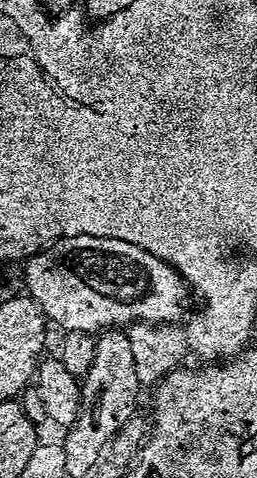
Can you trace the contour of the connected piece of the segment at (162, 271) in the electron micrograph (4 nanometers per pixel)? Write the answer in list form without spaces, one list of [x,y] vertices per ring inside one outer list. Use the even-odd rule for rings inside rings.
[[[94,240],[94,252],[54,252],[43,250],[24,261],[26,268],[26,288],[28,295],[35,300],[46,320],[51,325],[59,324],[66,332],[88,332],[101,334],[119,326],[129,326],[139,322],[148,324],[173,324],[181,321],[186,312],[186,299],[192,293],[186,279],[166,264],[156,254],[148,254],[132,242]]]

